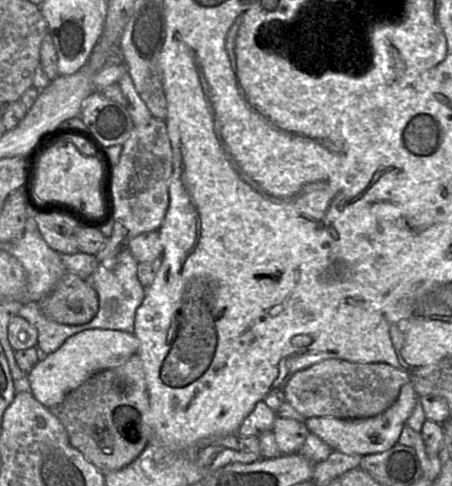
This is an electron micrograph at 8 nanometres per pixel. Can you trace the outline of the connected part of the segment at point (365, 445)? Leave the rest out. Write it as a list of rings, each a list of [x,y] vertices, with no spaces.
[[[411,382],[405,383],[396,401],[382,413],[361,419],[339,419],[334,417],[312,417],[305,419],[305,426],[309,433],[317,435],[334,451],[344,454],[358,454],[361,456],[386,451],[398,443],[401,431],[416,406],[419,395]]]

